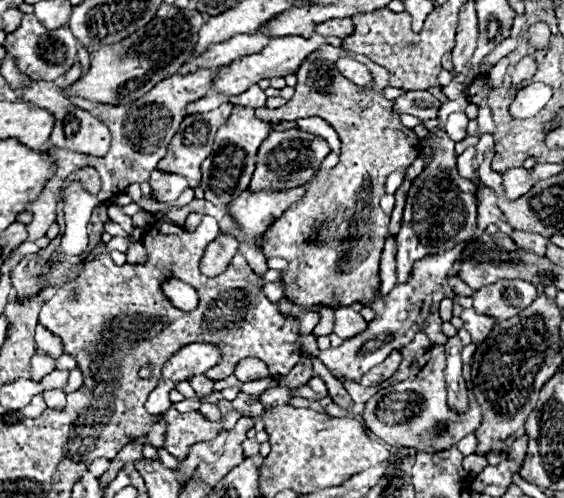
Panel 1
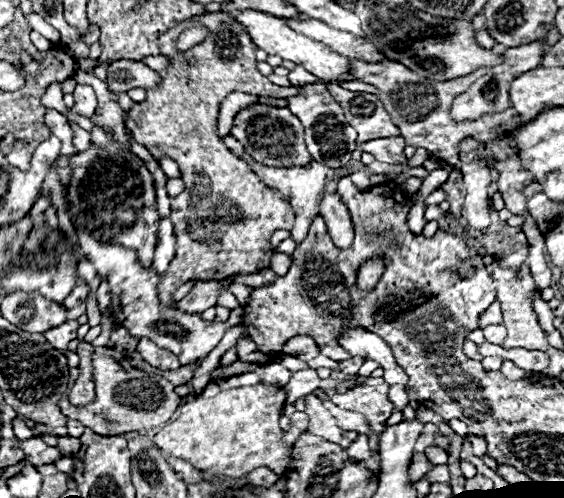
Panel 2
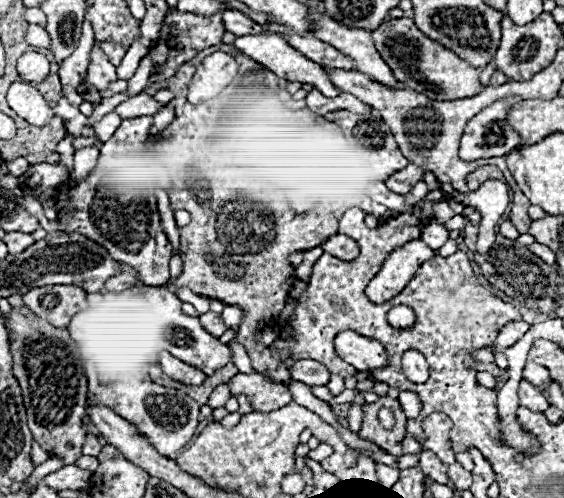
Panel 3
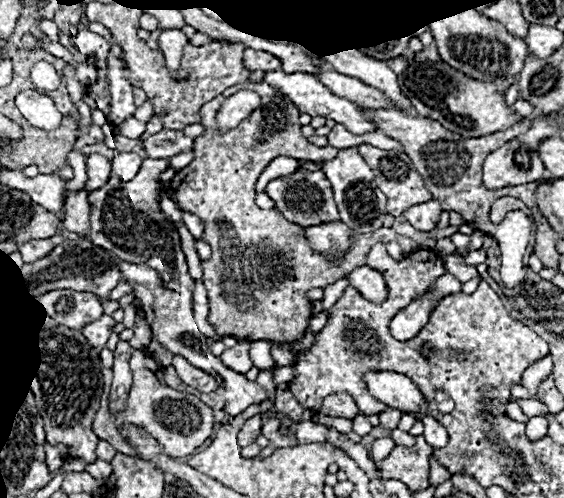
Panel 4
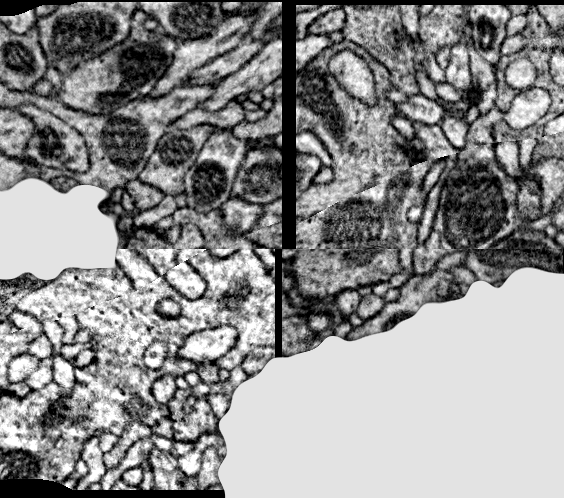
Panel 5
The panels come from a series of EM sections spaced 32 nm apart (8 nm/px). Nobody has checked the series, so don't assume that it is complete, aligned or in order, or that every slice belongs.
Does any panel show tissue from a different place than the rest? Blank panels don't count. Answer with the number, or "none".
none

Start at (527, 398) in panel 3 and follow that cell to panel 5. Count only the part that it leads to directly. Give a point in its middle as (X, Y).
(38, 380)

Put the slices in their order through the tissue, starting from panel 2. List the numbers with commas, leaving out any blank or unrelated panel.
2, 1, 4, 5, 3

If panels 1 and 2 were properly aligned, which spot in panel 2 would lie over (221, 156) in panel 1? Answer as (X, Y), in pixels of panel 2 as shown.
(334, 126)

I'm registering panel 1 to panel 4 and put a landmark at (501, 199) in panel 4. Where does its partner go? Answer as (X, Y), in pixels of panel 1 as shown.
(91, 168)

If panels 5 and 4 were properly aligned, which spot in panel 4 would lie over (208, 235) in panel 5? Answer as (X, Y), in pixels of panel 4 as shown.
(359, 254)

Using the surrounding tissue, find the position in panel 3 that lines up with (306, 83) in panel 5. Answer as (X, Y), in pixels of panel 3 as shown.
(261, 78)

